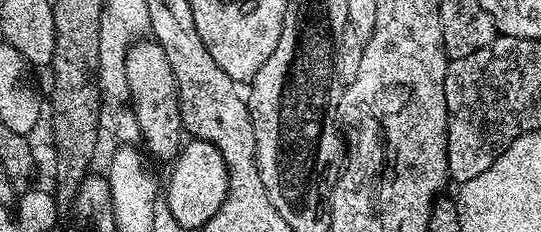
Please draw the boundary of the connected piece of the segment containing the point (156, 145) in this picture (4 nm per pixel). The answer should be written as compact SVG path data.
M154 40L135 43L126 53L125 72L129 84L130 110L139 126L143 147L145 145L147 148L145 151L158 158L173 159L180 150L184 129L175 78L163 50Z

